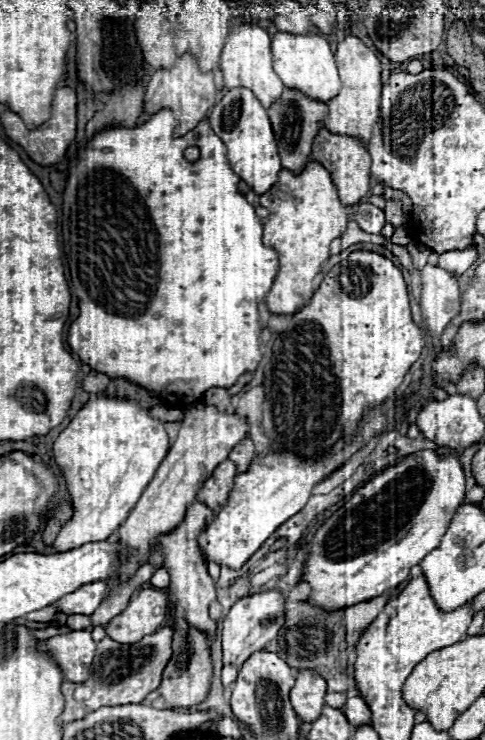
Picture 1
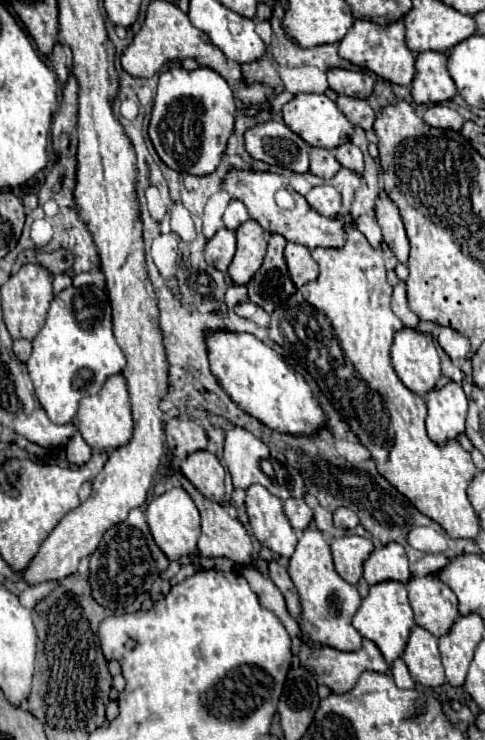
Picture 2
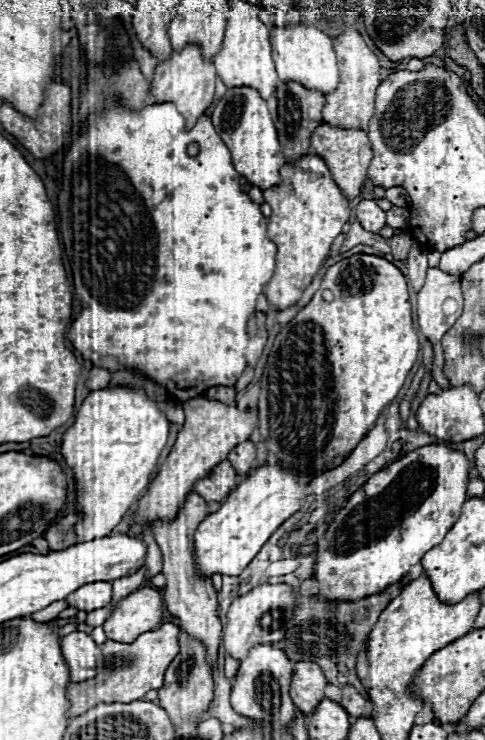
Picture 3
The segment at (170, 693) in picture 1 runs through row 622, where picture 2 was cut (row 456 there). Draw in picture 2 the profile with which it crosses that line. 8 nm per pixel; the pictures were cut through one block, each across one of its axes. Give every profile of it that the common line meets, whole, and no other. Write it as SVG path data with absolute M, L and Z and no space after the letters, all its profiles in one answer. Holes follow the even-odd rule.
M172 418L166 424L166 442L176 460L184 460L188 454L206 450L208 436L194 420Z

